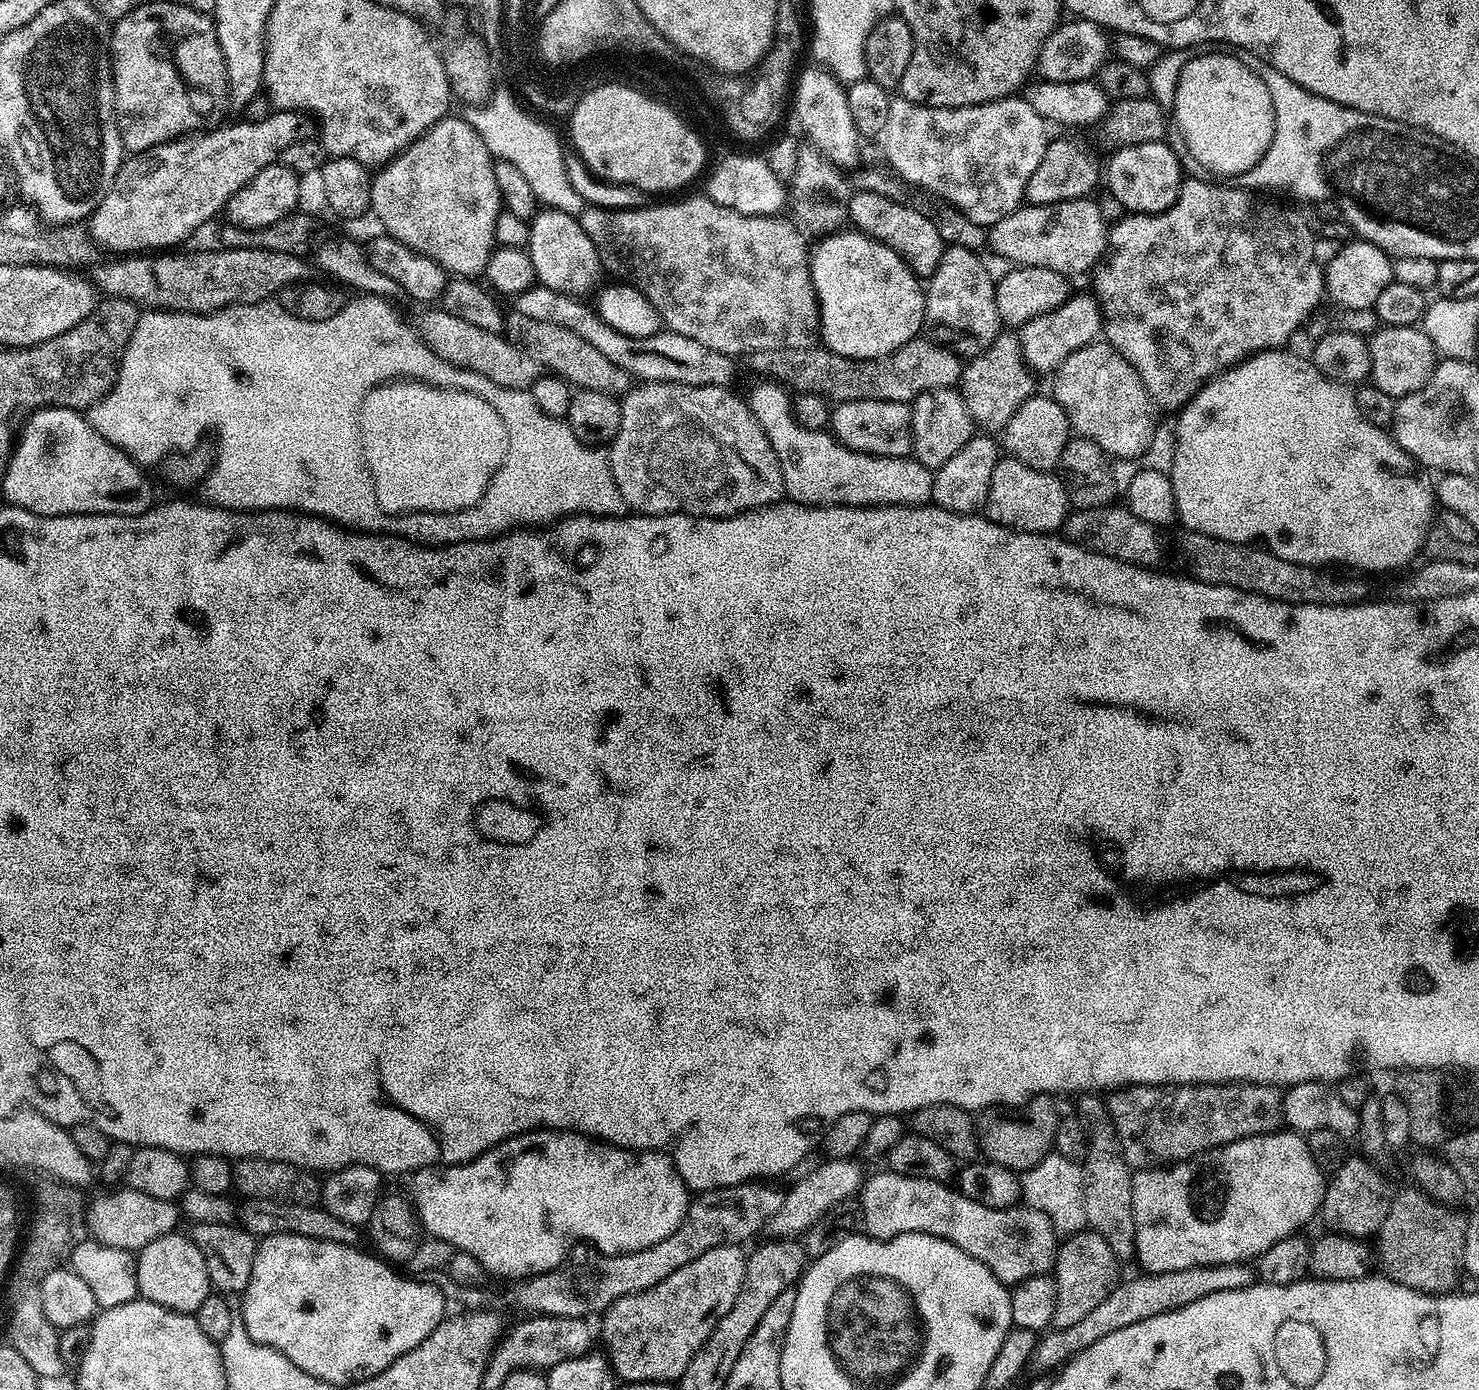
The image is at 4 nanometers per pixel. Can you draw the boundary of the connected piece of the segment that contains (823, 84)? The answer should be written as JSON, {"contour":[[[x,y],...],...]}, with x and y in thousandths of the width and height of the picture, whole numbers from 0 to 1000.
{"contour":[[[554,47],[544,48],[537,60],[537,78],[538,86],[546,97],[546,103],[552,106],[558,114],[569,122],[574,122],[581,115],[583,99],[575,85],[573,67],[562,52]]]}

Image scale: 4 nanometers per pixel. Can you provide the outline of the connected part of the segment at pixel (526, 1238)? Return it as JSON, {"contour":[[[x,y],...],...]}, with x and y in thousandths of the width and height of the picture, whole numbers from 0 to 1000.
{"contour":[[[381,813],[354,814],[347,820],[342,820],[340,823],[336,823],[335,826],[331,829],[327,829],[321,835],[317,835],[316,837],[283,840],[283,842],[278,844],[277,849],[279,849],[277,860],[280,864],[281,874],[286,886],[290,890],[304,894],[309,901],[320,902],[320,905],[323,905],[323,908],[326,908],[328,916],[333,917],[333,915],[335,918],[341,918],[343,922],[351,922],[367,915],[377,914],[382,909],[381,903],[386,899],[389,892],[398,892],[404,898],[402,899],[404,901],[410,904],[437,899],[439,896],[442,896],[442,894],[448,894],[448,891],[456,888],[458,882],[462,880],[462,875],[465,873],[467,865],[467,856],[458,845],[456,837],[450,829],[443,827],[416,826],[414,823],[410,823],[402,819],[398,819],[394,814],[383,814]]]}

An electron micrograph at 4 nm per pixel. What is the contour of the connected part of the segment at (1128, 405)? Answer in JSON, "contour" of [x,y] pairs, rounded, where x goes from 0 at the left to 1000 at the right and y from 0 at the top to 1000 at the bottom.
{"contour":[[[748,246],[735,247],[734,250],[730,250],[726,255],[723,255],[723,258],[717,261],[711,273],[710,284],[715,289],[715,292],[718,292],[718,295],[721,295],[724,310],[728,314],[740,318],[749,329],[755,332],[768,332],[768,330],[771,331],[775,328],[783,302],[779,300],[780,291],[776,287],[776,281],[772,278],[767,263],[764,263],[764,260],[759,258],[759,255],[756,255]]]}

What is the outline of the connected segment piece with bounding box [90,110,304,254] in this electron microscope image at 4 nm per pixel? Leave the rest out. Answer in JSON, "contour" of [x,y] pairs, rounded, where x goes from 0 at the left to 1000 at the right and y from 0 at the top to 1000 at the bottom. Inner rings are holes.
{"contour":[[[198,79],[197,81],[185,80],[183,83],[180,85],[180,88],[162,88],[162,89],[157,89],[155,92],[152,91],[147,91],[143,94],[139,94],[137,96],[128,96],[120,101],[115,101],[113,104],[108,104],[98,109],[93,109],[87,112],[83,116],[80,122],[80,125],[77,128],[77,131],[74,134],[74,137],[69,142],[69,145],[65,149],[65,152],[61,156],[61,169],[68,179],[74,178],[76,183],[97,183],[101,180],[114,180],[117,177],[122,177],[126,170],[130,170],[133,167],[133,164],[137,163],[140,158],[143,158],[146,155],[152,152],[154,143],[157,142],[163,135],[166,134],[166,131],[169,131],[169,128],[172,128],[172,125],[174,125],[174,122],[177,122],[180,119],[187,117],[189,114],[189,109],[193,108],[193,105],[196,105],[199,101],[204,100],[206,89],[203,87],[204,81]]]}

